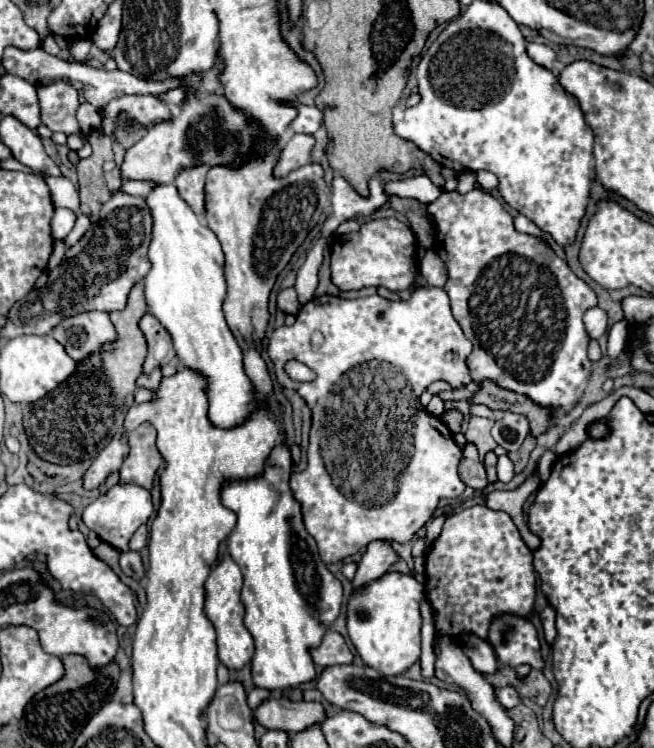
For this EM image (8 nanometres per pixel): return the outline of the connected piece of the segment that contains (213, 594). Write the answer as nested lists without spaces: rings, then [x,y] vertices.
[[[229,556],[221,560],[219,566],[213,568],[205,582],[205,614],[211,620],[215,632],[217,632],[217,654],[223,666],[229,670],[241,670],[249,666],[253,654],[255,654],[255,642],[251,632],[243,624],[245,608],[241,604],[241,588],[243,588],[243,576],[237,564]]]

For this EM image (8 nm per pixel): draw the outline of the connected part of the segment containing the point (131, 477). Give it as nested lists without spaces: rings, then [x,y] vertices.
[[[141,424],[129,436],[129,456],[123,462],[119,476],[121,484],[137,484],[147,490],[153,488],[157,470],[165,464],[161,452],[155,446],[155,428],[153,424]]]

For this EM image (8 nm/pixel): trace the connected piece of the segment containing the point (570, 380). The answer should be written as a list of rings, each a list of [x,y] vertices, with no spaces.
[[[473,188],[471,192],[467,194],[457,194],[457,192],[443,192],[435,202],[431,202],[427,206],[427,212],[435,218],[435,252],[437,256],[443,260],[443,264],[447,266],[447,272],[449,272],[449,278],[447,278],[447,284],[445,284],[445,292],[451,300],[451,310],[453,310],[453,316],[455,320],[459,322],[459,326],[463,328],[463,334],[473,342],[473,352],[471,356],[467,358],[467,366],[469,366],[469,372],[471,372],[471,378],[475,382],[481,382],[485,378],[493,380],[495,384],[499,384],[501,388],[507,388],[507,390],[513,390],[517,394],[523,394],[523,396],[529,396],[535,404],[547,408],[551,412],[551,418],[559,418],[569,406],[573,406],[575,402],[579,402],[583,398],[583,386],[587,382],[587,378],[591,376],[591,360],[587,358],[587,346],[589,346],[589,336],[587,336],[587,330],[583,326],[583,312],[587,308],[593,308],[597,306],[597,296],[595,292],[583,282],[579,280],[571,268],[567,266],[567,262],[563,258],[559,258],[547,244],[543,244],[539,238],[535,236],[529,236],[529,234],[521,234],[515,230],[513,226],[513,218],[511,214],[503,208],[503,204],[493,198],[489,192],[481,190],[481,188]]]

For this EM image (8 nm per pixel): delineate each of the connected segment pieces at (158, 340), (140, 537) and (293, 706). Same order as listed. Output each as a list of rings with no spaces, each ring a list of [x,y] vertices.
[[[145,314],[139,326],[145,332],[145,338],[149,344],[149,352],[143,364],[143,372],[149,374],[151,370],[163,368],[167,362],[171,362],[175,358],[175,348],[169,332],[151,314]]]
[[[141,526],[141,528],[133,534],[133,538],[129,540],[129,550],[139,552],[141,548],[147,546],[147,538],[149,538],[149,530],[147,530],[147,526]]]
[[[275,698],[261,702],[253,712],[253,720],[265,728],[277,728],[287,732],[301,732],[325,718],[323,706],[319,702],[291,702],[287,698]]]

